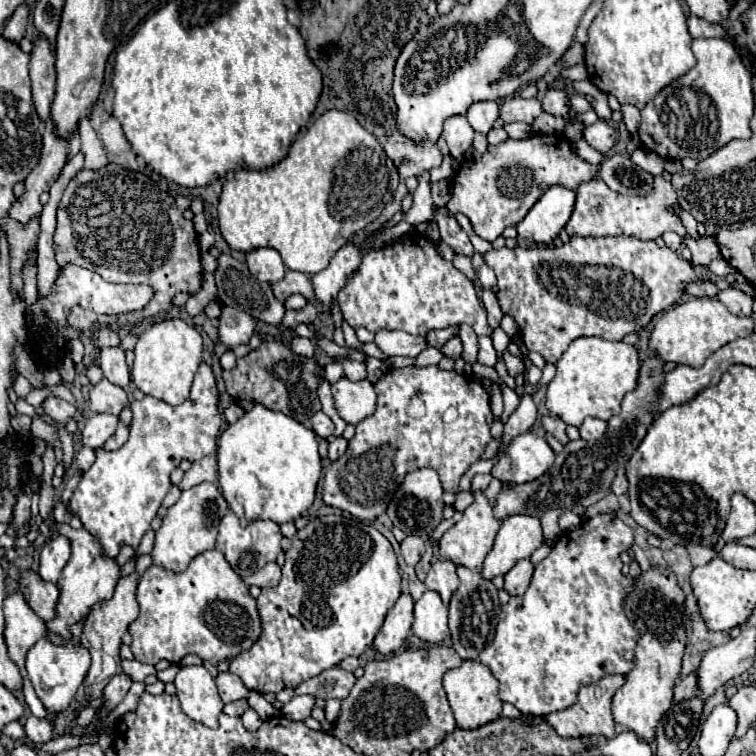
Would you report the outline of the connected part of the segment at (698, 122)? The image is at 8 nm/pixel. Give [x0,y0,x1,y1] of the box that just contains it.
[626,38,754,160]

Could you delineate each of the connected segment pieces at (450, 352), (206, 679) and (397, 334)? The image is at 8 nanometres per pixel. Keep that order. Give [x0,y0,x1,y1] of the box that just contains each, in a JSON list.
[[440,336,462,358],[176,666,224,728],[376,330,428,358]]

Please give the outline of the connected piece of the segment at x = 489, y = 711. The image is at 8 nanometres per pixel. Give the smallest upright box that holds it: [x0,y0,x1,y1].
[442,660,502,730]

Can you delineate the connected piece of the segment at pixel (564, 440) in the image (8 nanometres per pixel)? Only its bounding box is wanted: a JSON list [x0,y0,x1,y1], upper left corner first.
[542,416,568,444]

